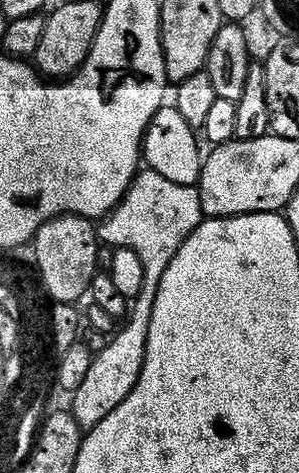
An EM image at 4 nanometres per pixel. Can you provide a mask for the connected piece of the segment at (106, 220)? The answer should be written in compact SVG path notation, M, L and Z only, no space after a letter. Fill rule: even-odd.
M148 168L142 169L133 179L129 191L121 198L121 203L100 219L97 226L98 239L104 245L114 248L131 248L131 252L135 252L143 264L145 283L139 296L132 299L127 317L120 323L119 329L106 341L103 352L94 354L91 368L87 368L87 376L83 376L79 388L71 391L71 413L82 428L99 424L99 420L103 420L111 408L123 404L123 396L135 388L135 380L139 380L145 359L147 328L151 324L151 308L155 304L157 285L163 272L167 272L167 264L171 264L171 256L179 252L183 240L191 236L193 229L202 220L196 185L175 184Z

